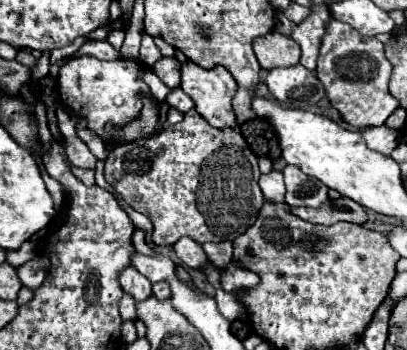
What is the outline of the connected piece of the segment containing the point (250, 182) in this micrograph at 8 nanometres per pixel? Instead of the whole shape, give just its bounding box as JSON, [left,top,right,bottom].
[104,109,266,245]

